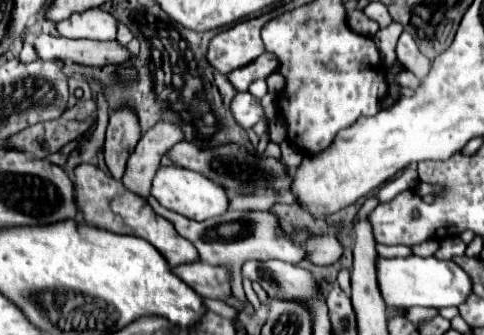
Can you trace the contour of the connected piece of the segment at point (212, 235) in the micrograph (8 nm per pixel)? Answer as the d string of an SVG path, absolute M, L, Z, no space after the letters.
M157 206L157 214L171 220L175 230L183 238L191 240L191 244L199 252L201 262L207 262L211 266L227 266L230 268L232 293L244 304L243 312L247 315L253 315L254 309L244 293L240 273L241 264L245 264L247 260L271 260L271 258L297 264L305 258L305 250L299 244L305 242L309 238L309 234L299 232L299 234L289 236L289 238L277 236L279 224L277 224L277 218L271 212L225 212L223 216L215 216L211 220L201 220L201 222L179 216L179 214L163 208L163 206Z

